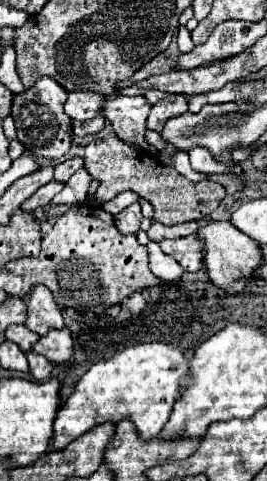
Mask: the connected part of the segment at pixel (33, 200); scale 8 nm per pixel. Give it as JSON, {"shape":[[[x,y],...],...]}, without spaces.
{"shape":[[[52,179],[50,183],[42,185],[42,187],[40,187],[40,189],[26,201],[26,205],[24,205],[22,209],[24,209],[24,211],[32,211],[32,209],[36,209],[36,207],[44,207],[44,205],[48,205],[48,203],[52,201],[52,197],[54,197],[56,193],[60,193],[64,187],[66,187],[66,183]]]}

